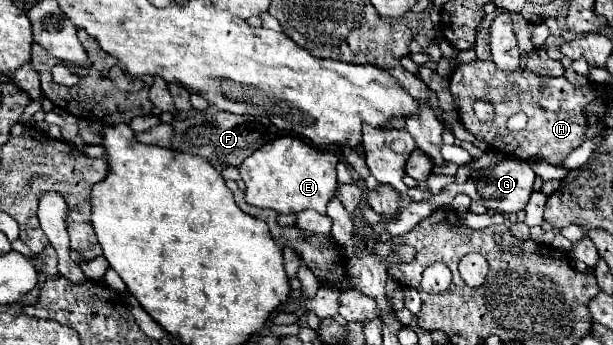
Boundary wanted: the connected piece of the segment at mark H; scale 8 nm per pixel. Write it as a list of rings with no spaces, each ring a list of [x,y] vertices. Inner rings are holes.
[[[473,61],[459,65],[451,75],[449,83],[451,83],[451,93],[459,107],[461,121],[469,133],[473,133],[479,141],[487,141],[489,149],[493,151],[499,151],[515,159],[525,159],[525,161],[545,159],[553,165],[559,165],[565,159],[565,155],[569,155],[575,147],[583,143],[583,133],[585,133],[583,107],[595,99],[595,89],[593,85],[575,87],[565,77],[535,77],[533,73],[525,77],[519,75],[517,81],[515,77],[517,77],[515,71],[501,71],[493,61]],[[477,99],[489,101],[495,107],[497,117],[493,121],[483,123],[475,117],[473,103]],[[517,111],[523,111],[529,119],[527,127],[521,131],[521,141],[505,125],[509,115]]]

